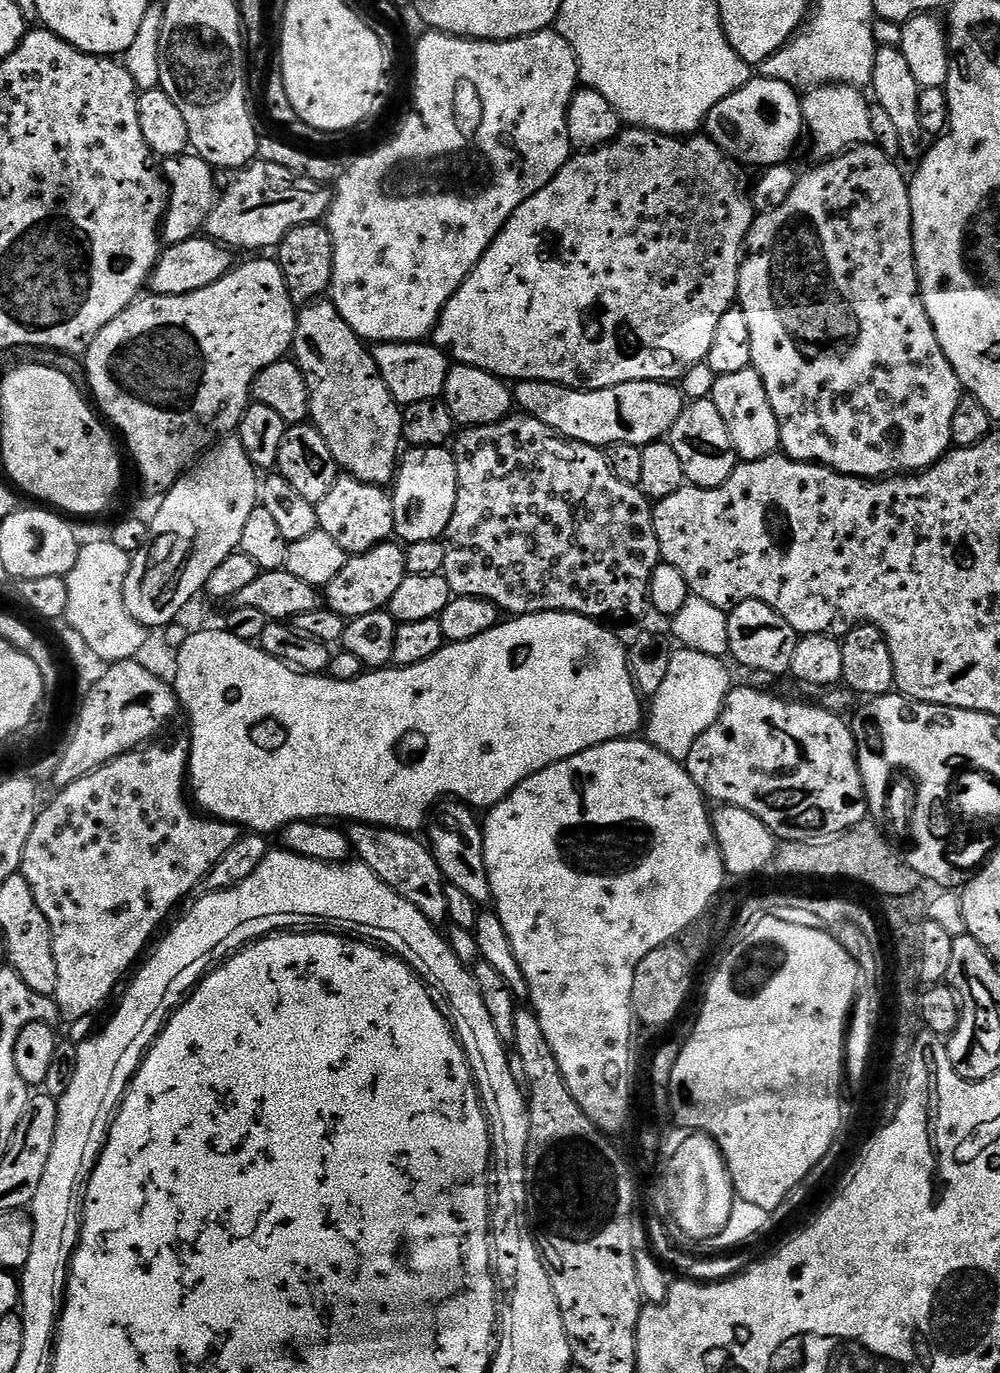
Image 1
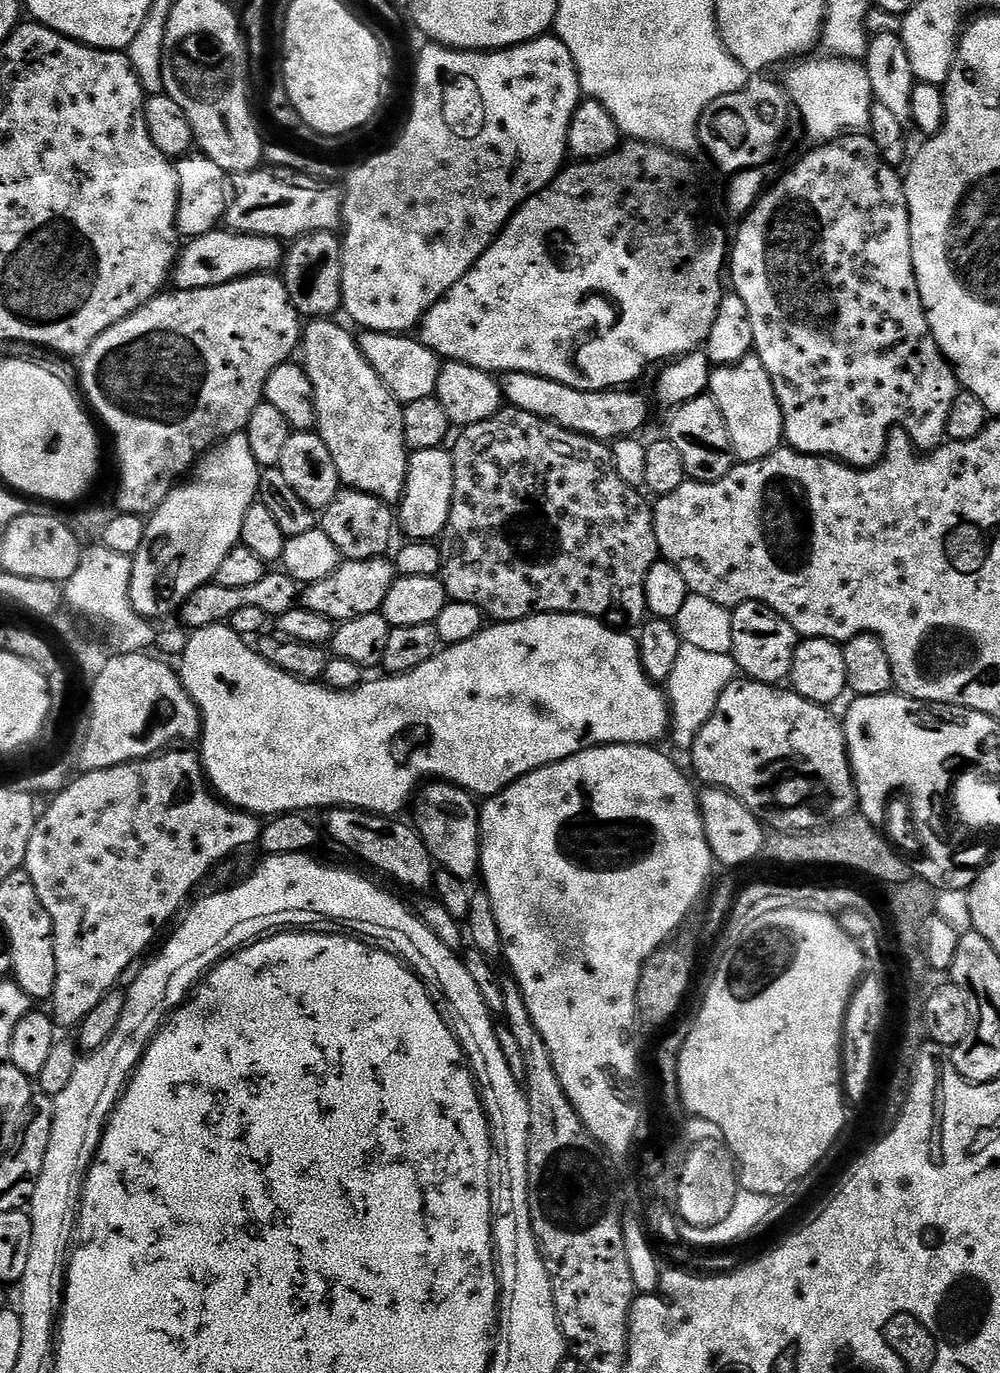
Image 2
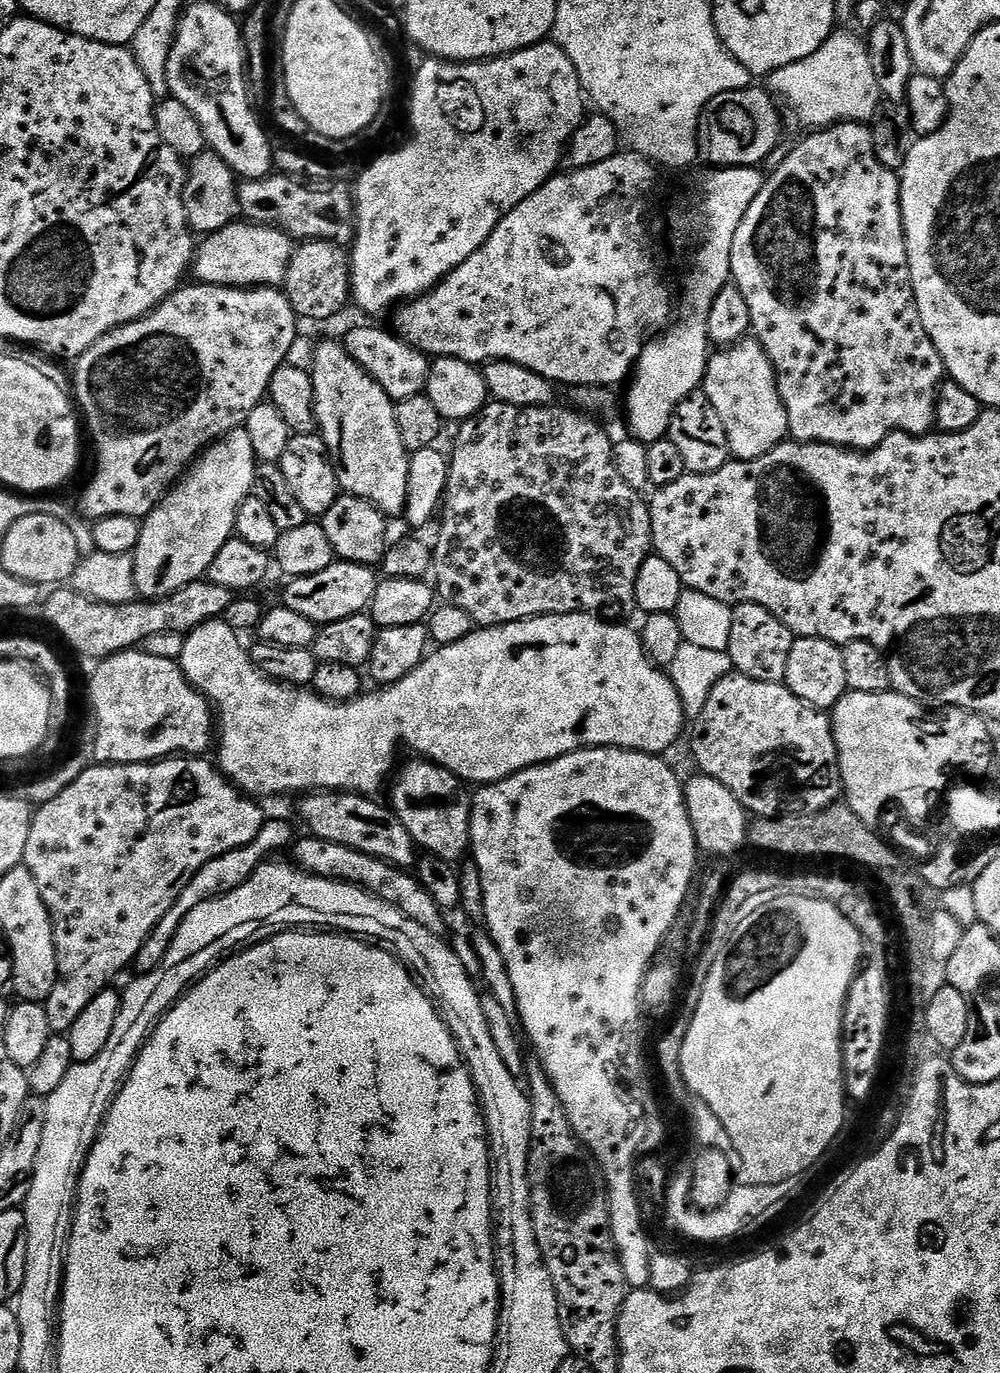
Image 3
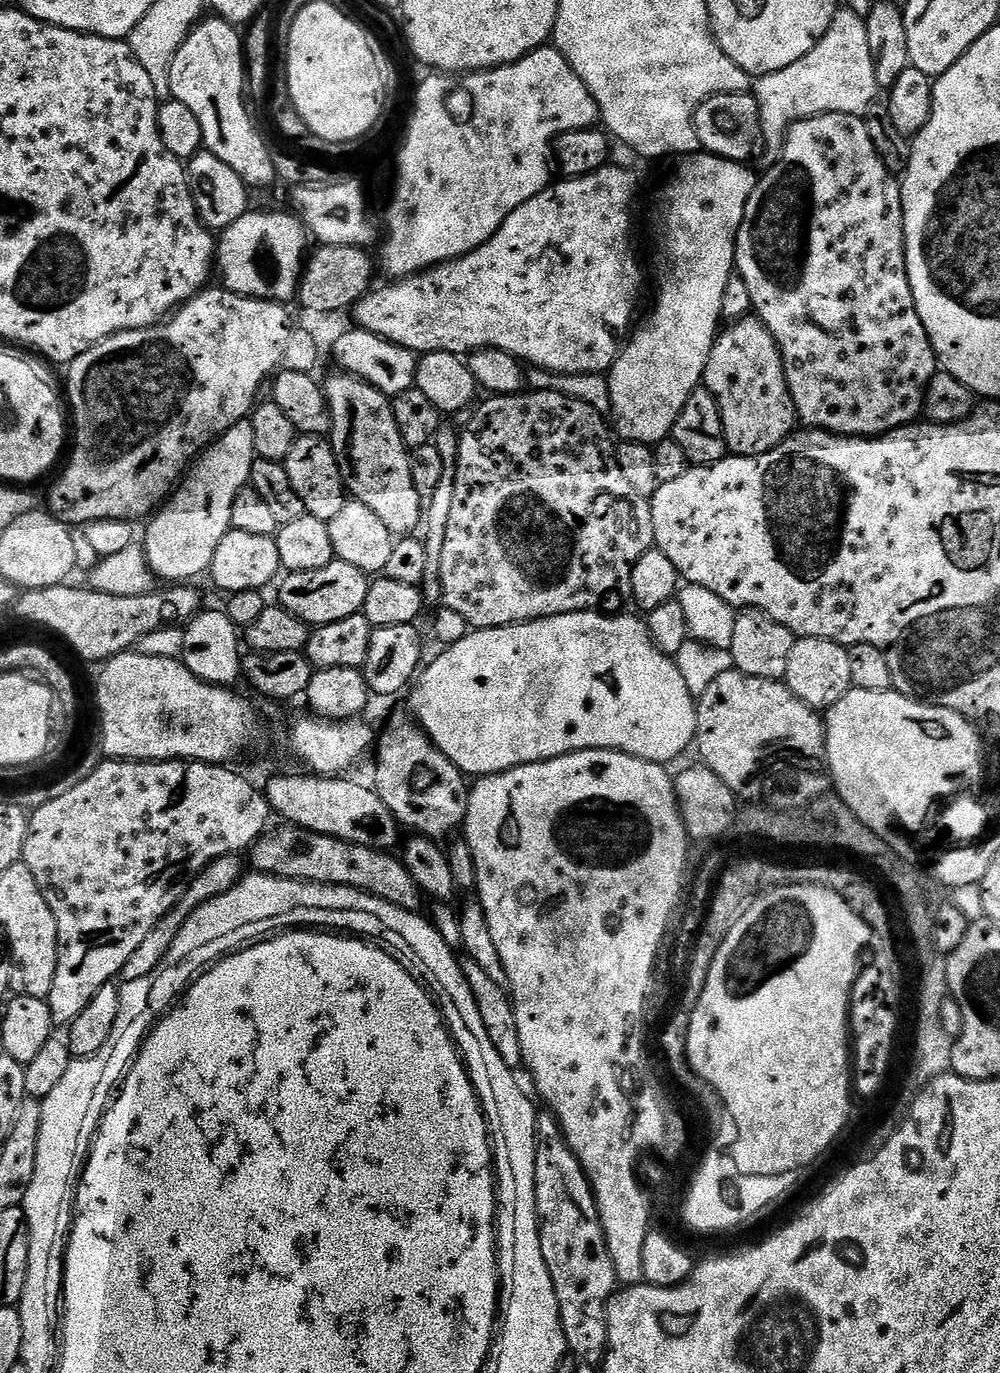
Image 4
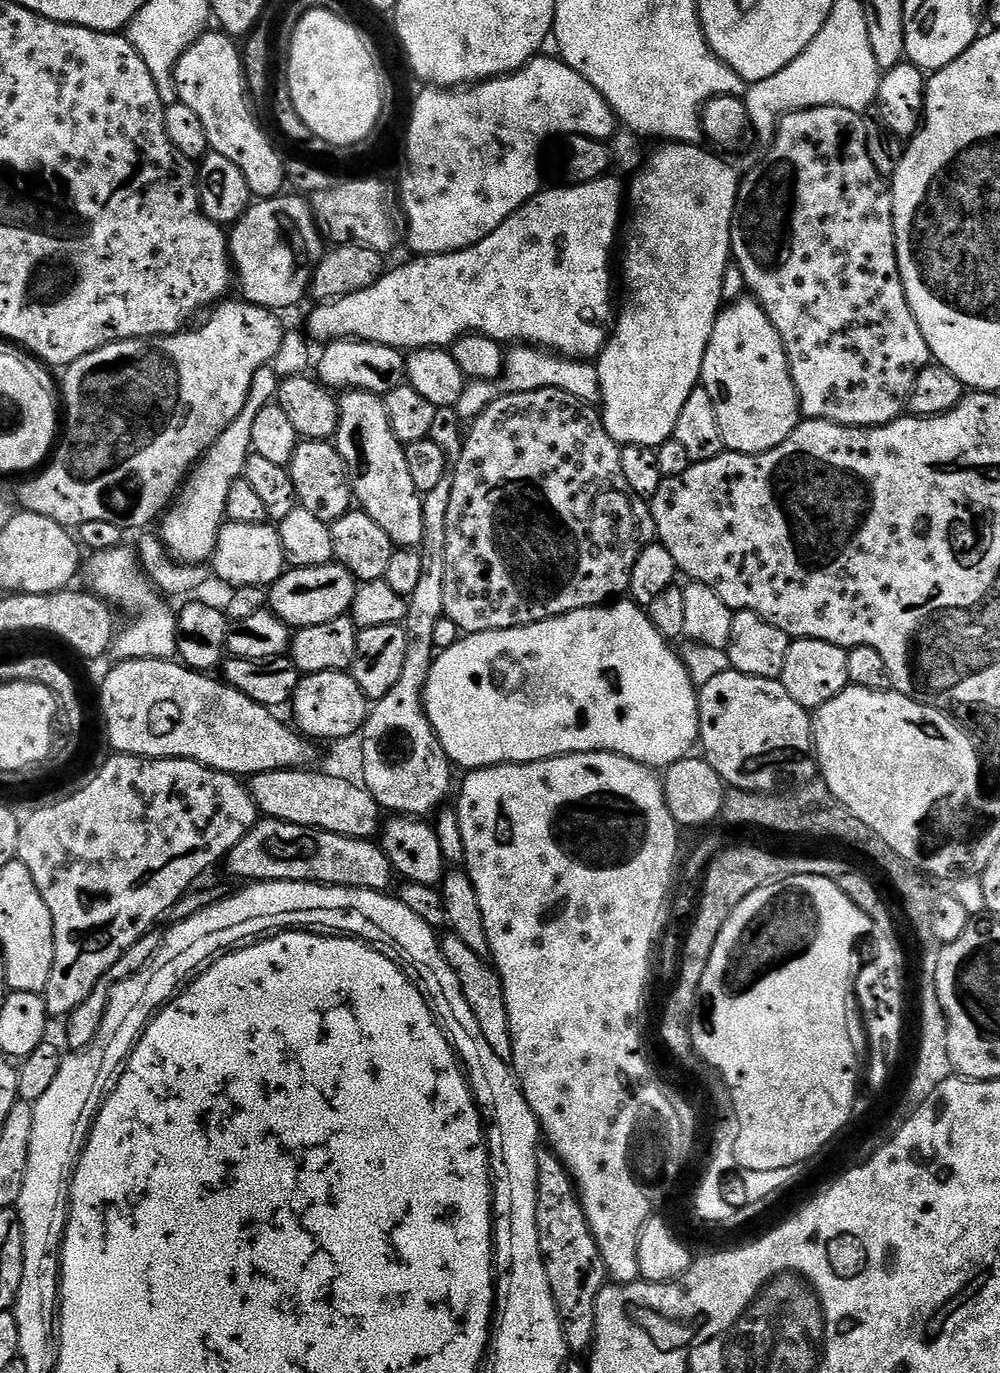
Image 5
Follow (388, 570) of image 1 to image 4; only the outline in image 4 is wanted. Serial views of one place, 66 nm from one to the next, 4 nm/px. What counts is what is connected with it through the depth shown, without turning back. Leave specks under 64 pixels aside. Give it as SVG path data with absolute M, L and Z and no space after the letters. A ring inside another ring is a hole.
M333 558L326 566L322 566L322 570L287 573L279 581L278 604L309 626L338 622L363 609L369 583L369 577L362 570Z

